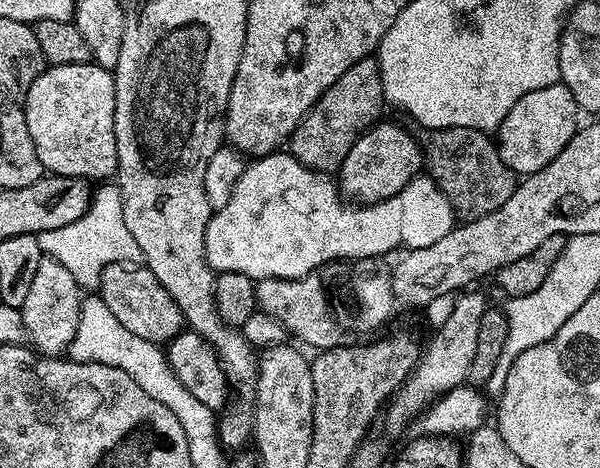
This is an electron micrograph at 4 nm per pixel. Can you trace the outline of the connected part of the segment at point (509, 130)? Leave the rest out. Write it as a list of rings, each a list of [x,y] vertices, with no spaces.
[[[561,80],[548,84],[548,88],[536,88],[536,92],[520,96],[496,131],[500,160],[504,160],[515,176],[538,172],[556,158],[574,131],[579,129],[578,117],[580,111],[576,100]]]

